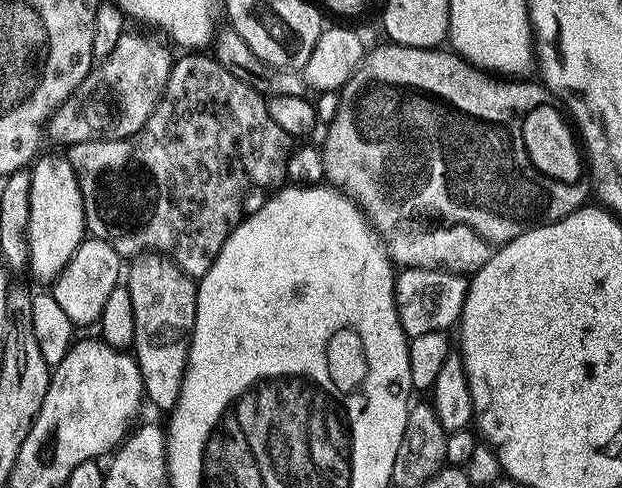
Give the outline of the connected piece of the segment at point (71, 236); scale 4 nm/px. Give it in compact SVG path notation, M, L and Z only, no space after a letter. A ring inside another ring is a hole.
M40 154L30 168L28 247L31 253L29 271L41 282L50 284L85 238L87 218L83 215L83 198L73 165L62 154Z

